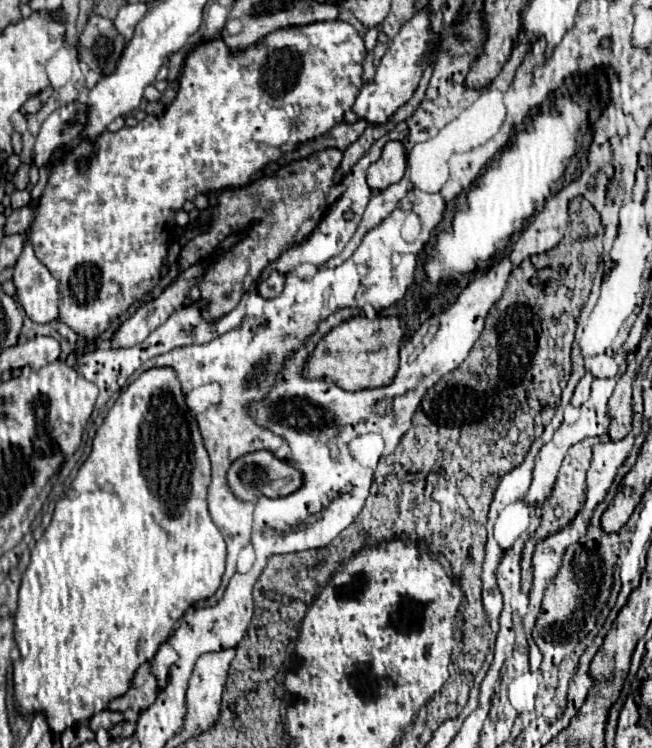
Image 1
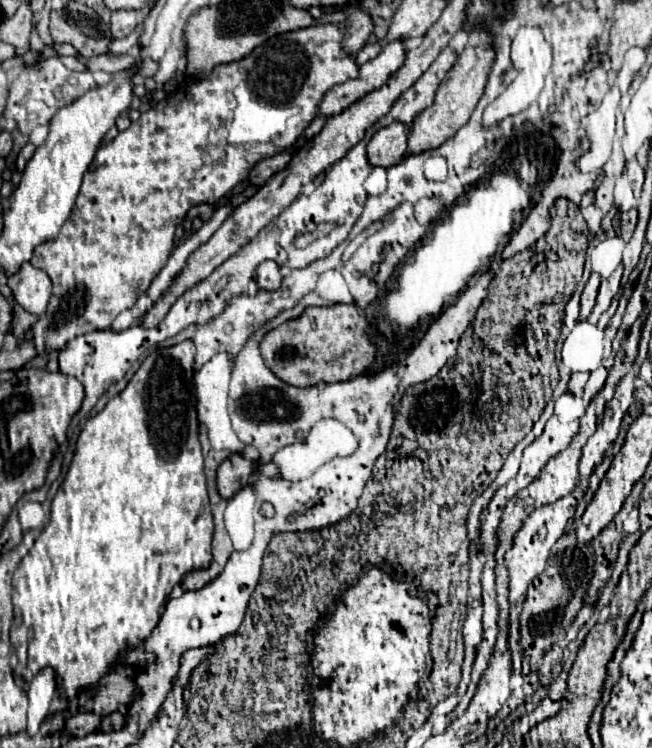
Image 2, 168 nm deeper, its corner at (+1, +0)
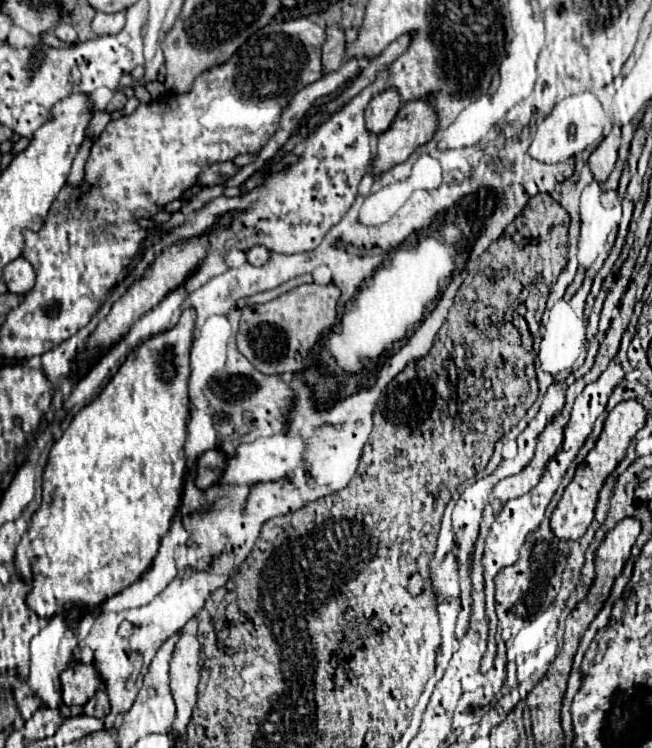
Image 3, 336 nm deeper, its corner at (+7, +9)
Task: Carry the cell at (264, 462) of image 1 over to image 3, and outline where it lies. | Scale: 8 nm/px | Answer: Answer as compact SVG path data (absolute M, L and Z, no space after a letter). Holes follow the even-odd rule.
M216 449L204 451L196 461L196 487L200 489L212 487L224 473L224 467L226 467L226 457L222 453L218 453Z

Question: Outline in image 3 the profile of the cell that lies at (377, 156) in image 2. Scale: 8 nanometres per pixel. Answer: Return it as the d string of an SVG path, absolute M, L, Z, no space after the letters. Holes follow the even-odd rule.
M388 87L388 91L376 95L366 107L366 127L374 133L386 131L400 109L400 101L396 87Z

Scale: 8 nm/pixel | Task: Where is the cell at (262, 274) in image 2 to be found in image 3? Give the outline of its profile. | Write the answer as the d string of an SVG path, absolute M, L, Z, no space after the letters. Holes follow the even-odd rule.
M256 245L256 247L250 247L250 249L246 251L246 259L248 259L248 263L252 263L252 265L264 265L264 263L270 259L270 251L268 251L266 247Z

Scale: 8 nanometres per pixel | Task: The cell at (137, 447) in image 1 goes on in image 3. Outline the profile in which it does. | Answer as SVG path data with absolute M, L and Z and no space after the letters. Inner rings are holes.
M184 309L180 321L130 351L116 375L100 395L74 415L64 435L54 443L44 467L42 503L32 515L18 551L16 567L22 579L32 581L32 593L26 603L40 617L52 617L78 607L94 609L104 599L124 591L152 565L160 537L170 529L180 485L186 471L184 441L186 419L190 415L188 379L190 345L196 311Z

